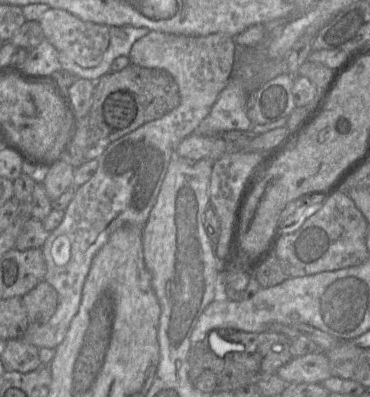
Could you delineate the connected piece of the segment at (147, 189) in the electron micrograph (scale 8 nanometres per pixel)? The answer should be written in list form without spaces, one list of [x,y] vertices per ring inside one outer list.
[[[150,31],[133,44],[130,62],[169,72],[178,84],[180,104],[162,118],[111,142],[97,160],[99,167],[95,175],[77,188],[61,224],[50,232],[41,247],[47,267],[44,280],[58,293],[57,309],[47,323],[30,325],[23,335],[25,341],[38,348],[55,349],[64,340],[79,310],[83,285],[94,256],[118,228],[146,224],[176,148],[209,115],[239,66],[240,49],[244,48],[239,48],[235,38],[224,34],[185,36]]]

